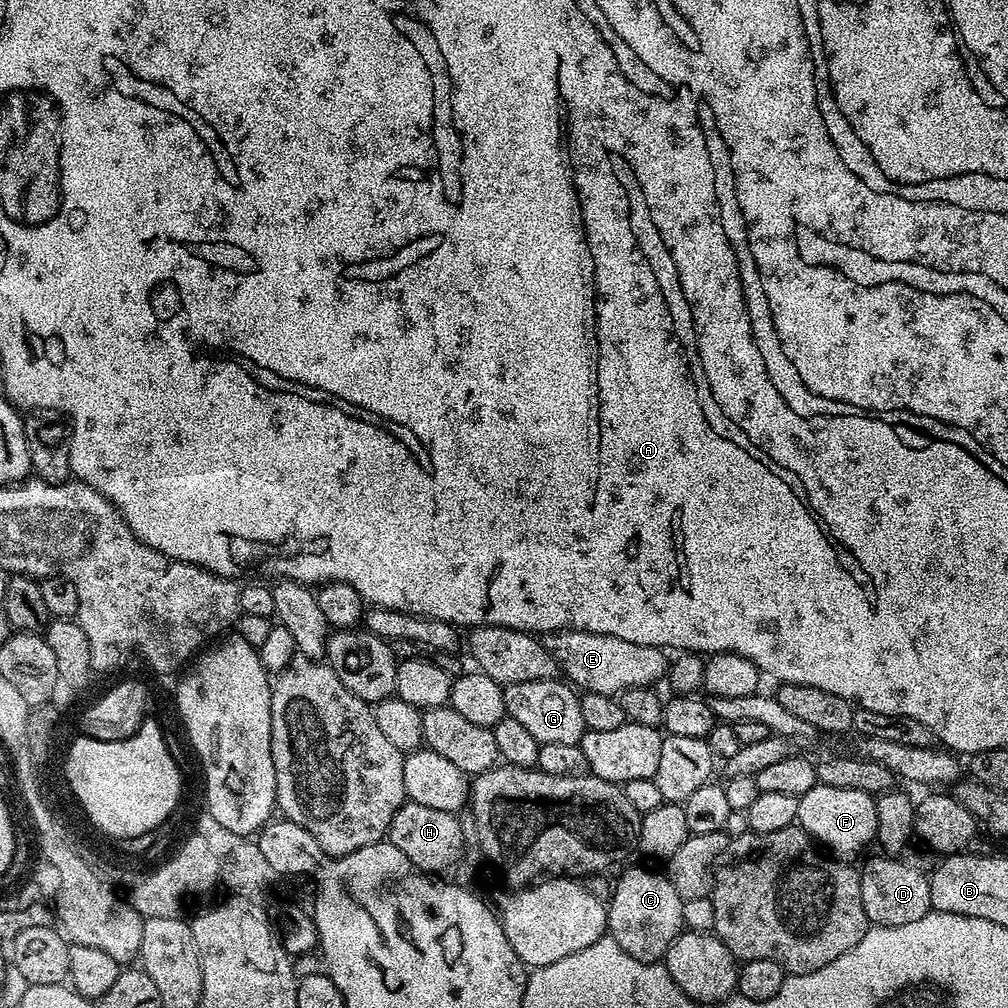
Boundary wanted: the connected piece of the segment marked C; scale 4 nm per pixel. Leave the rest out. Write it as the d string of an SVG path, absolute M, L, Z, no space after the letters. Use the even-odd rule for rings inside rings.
M628 868L620 876L616 889L612 892L612 901L607 901L608 931L630 958L638 958L638 962L654 964L663 961L680 933L685 931L682 918L684 901L674 890L663 871L655 872L652 868Z

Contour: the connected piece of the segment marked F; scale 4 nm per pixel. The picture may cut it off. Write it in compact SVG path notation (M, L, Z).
M816 783L810 790L806 790L806 794L800 796L796 824L811 834L812 839L825 849L841 857L852 858L848 856L862 851L868 843L876 840L876 801L862 790L841 790L838 786Z

